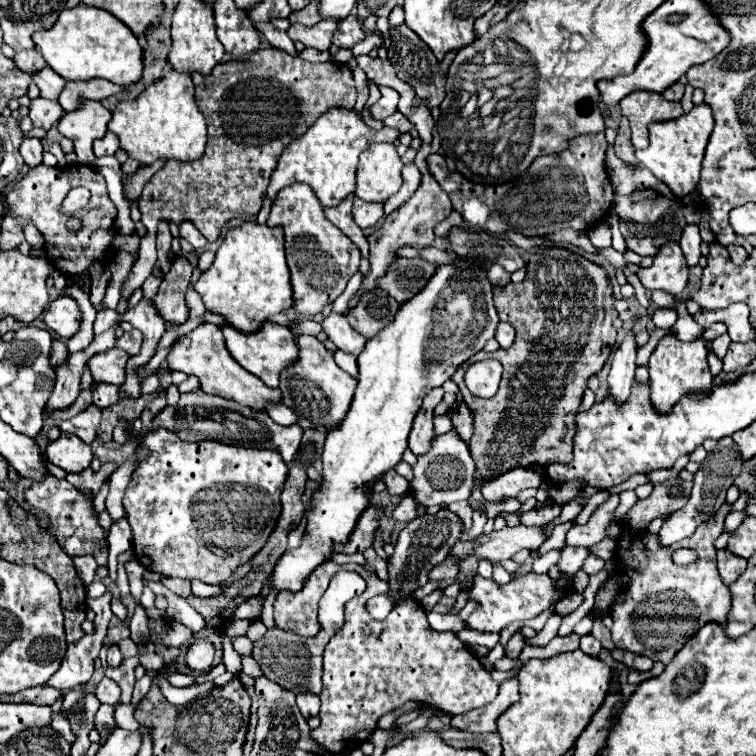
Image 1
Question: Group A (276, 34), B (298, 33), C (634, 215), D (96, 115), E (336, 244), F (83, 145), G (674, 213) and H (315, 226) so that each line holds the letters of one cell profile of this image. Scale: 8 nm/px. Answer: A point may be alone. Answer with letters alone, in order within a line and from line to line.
A
B
C G
D F
E H

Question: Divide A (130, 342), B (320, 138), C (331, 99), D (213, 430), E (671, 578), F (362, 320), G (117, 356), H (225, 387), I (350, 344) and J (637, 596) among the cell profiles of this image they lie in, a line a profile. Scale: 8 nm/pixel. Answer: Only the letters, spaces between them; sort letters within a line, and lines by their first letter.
A
B
C
D
E J
F
G
H
I

